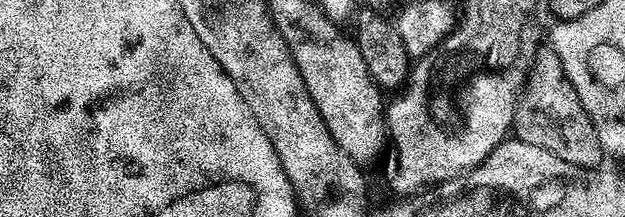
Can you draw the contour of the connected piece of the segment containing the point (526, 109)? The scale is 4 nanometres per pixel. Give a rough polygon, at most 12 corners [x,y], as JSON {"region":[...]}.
{"region":[[555,54],[536,56],[515,139],[574,166],[606,156]]}

